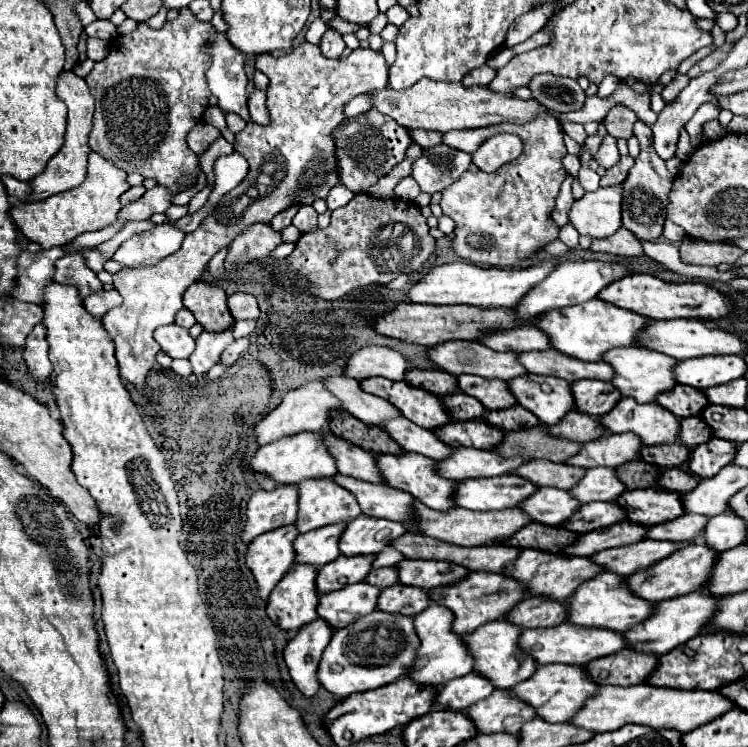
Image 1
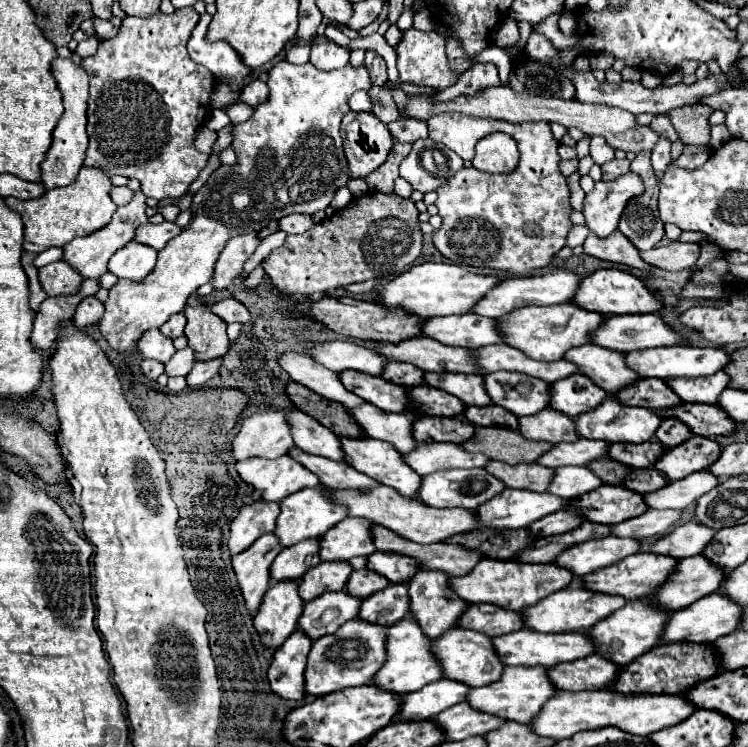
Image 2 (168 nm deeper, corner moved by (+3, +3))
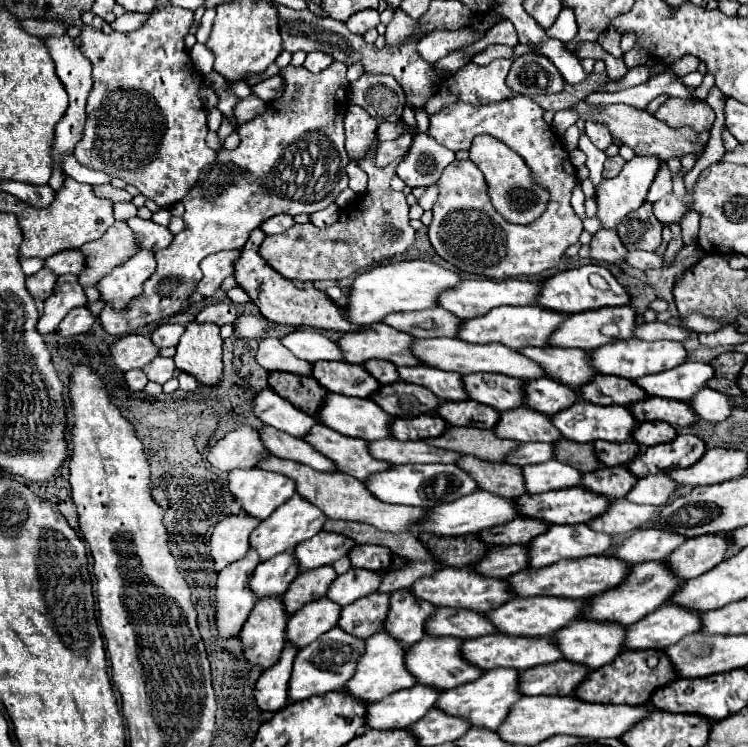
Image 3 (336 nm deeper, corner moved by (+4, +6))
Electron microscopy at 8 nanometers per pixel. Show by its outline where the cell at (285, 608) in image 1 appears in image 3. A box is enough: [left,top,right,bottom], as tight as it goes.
[239,596,289,670]

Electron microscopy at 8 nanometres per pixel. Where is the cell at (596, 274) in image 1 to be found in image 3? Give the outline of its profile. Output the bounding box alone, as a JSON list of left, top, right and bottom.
[439,280,543,320]

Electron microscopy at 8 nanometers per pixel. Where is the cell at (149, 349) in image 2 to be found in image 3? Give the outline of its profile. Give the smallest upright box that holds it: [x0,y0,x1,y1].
[111,334,159,372]

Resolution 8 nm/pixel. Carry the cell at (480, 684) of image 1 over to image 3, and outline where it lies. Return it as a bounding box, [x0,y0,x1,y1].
[367,684,441,730]

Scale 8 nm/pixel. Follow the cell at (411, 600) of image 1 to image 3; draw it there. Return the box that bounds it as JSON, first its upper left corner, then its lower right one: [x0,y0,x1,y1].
[339,592,391,638]

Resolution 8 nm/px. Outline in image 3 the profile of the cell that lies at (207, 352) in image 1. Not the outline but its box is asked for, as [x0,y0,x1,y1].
[143,356,177,384]

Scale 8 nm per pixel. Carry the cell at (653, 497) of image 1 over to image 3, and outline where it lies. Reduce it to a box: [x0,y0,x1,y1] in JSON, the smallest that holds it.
[517,486,611,524]

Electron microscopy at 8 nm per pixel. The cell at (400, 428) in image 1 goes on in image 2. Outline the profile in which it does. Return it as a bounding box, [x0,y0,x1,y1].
[350,403,416,453]

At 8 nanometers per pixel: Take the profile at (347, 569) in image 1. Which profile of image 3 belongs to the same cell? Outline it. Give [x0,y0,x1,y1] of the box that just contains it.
[283,566,337,614]

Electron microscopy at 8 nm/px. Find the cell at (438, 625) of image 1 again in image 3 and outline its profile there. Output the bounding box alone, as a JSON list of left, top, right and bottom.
[345,630,417,704]

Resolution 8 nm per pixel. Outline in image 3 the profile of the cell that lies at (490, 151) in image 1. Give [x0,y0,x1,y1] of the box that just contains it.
[469,136,549,224]

